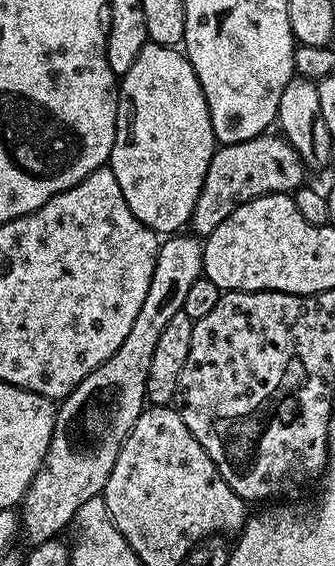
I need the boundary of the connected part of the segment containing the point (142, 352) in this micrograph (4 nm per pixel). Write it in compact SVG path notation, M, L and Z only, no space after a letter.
M169 235L161 243L154 262L154 278L150 278L150 290L146 290L142 310L138 310L138 318L134 318L126 342L122 342L102 366L86 374L79 386L59 401L54 434L44 465L18 505L20 531L23 539L29 540L29 545L57 539L60 531L75 521L81 506L103 493L114 470L114 462L118 462L124 439L144 411L144 391L150 362L154 359L154 345L170 318L184 311L190 286L204 275L204 245L195 235L184 235Z

